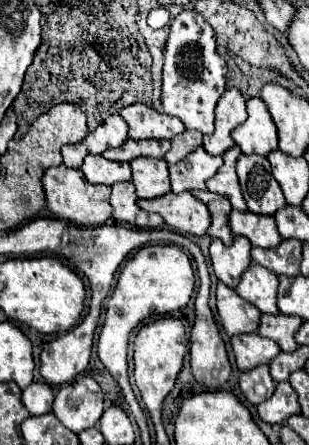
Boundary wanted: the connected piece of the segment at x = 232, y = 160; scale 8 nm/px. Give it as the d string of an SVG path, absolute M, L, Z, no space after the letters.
M238 147L228 149L222 155L224 165L220 167L220 171L206 185L208 185L208 191L224 195L232 203L234 209L246 211L246 201L242 197L242 191L240 191L240 185L238 185L238 175L236 175L236 161L238 161L238 157L240 157L240 149Z

